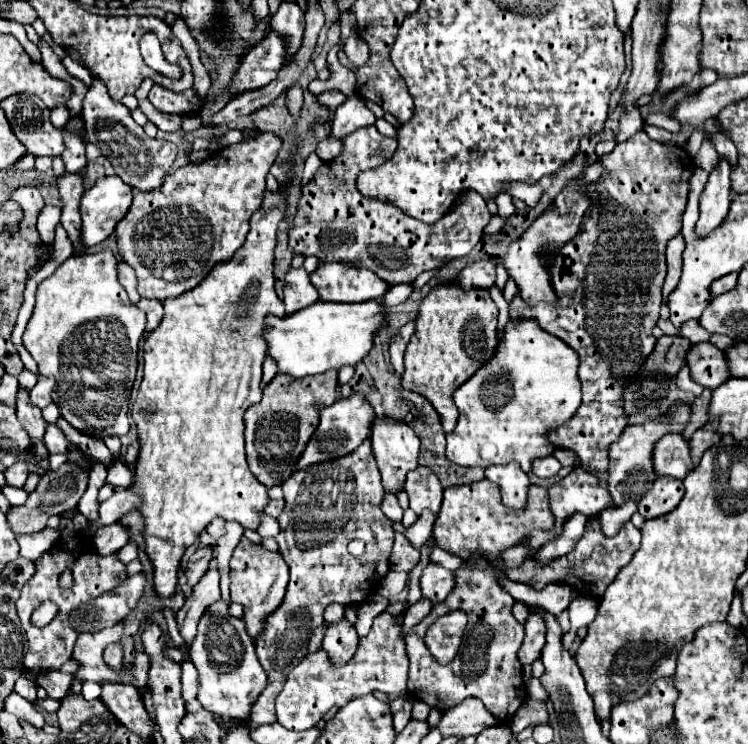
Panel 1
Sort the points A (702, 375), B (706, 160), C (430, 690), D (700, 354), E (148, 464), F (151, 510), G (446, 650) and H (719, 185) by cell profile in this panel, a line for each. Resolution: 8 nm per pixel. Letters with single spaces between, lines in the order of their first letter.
A D
B
C
E F
G
H

